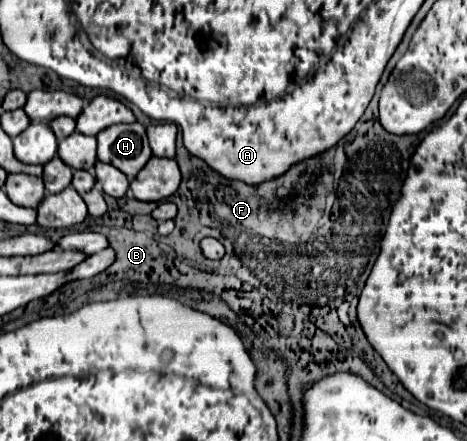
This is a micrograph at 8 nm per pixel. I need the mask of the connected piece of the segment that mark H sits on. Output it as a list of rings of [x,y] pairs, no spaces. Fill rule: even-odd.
[[[140,121],[112,125],[100,131],[96,139],[98,139],[98,159],[104,163],[112,163],[122,173],[126,173],[128,179],[134,179],[152,157],[146,127]]]

